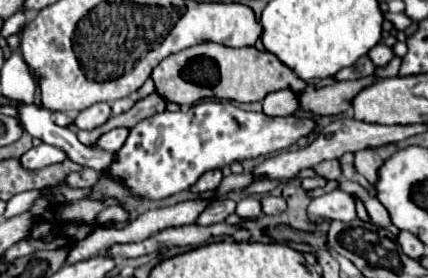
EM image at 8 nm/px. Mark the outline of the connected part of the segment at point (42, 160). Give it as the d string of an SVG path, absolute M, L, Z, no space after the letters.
M41 142L39 146L33 146L21 156L21 166L29 170L41 170L51 164L61 164L63 160L67 160L67 154L61 148Z

